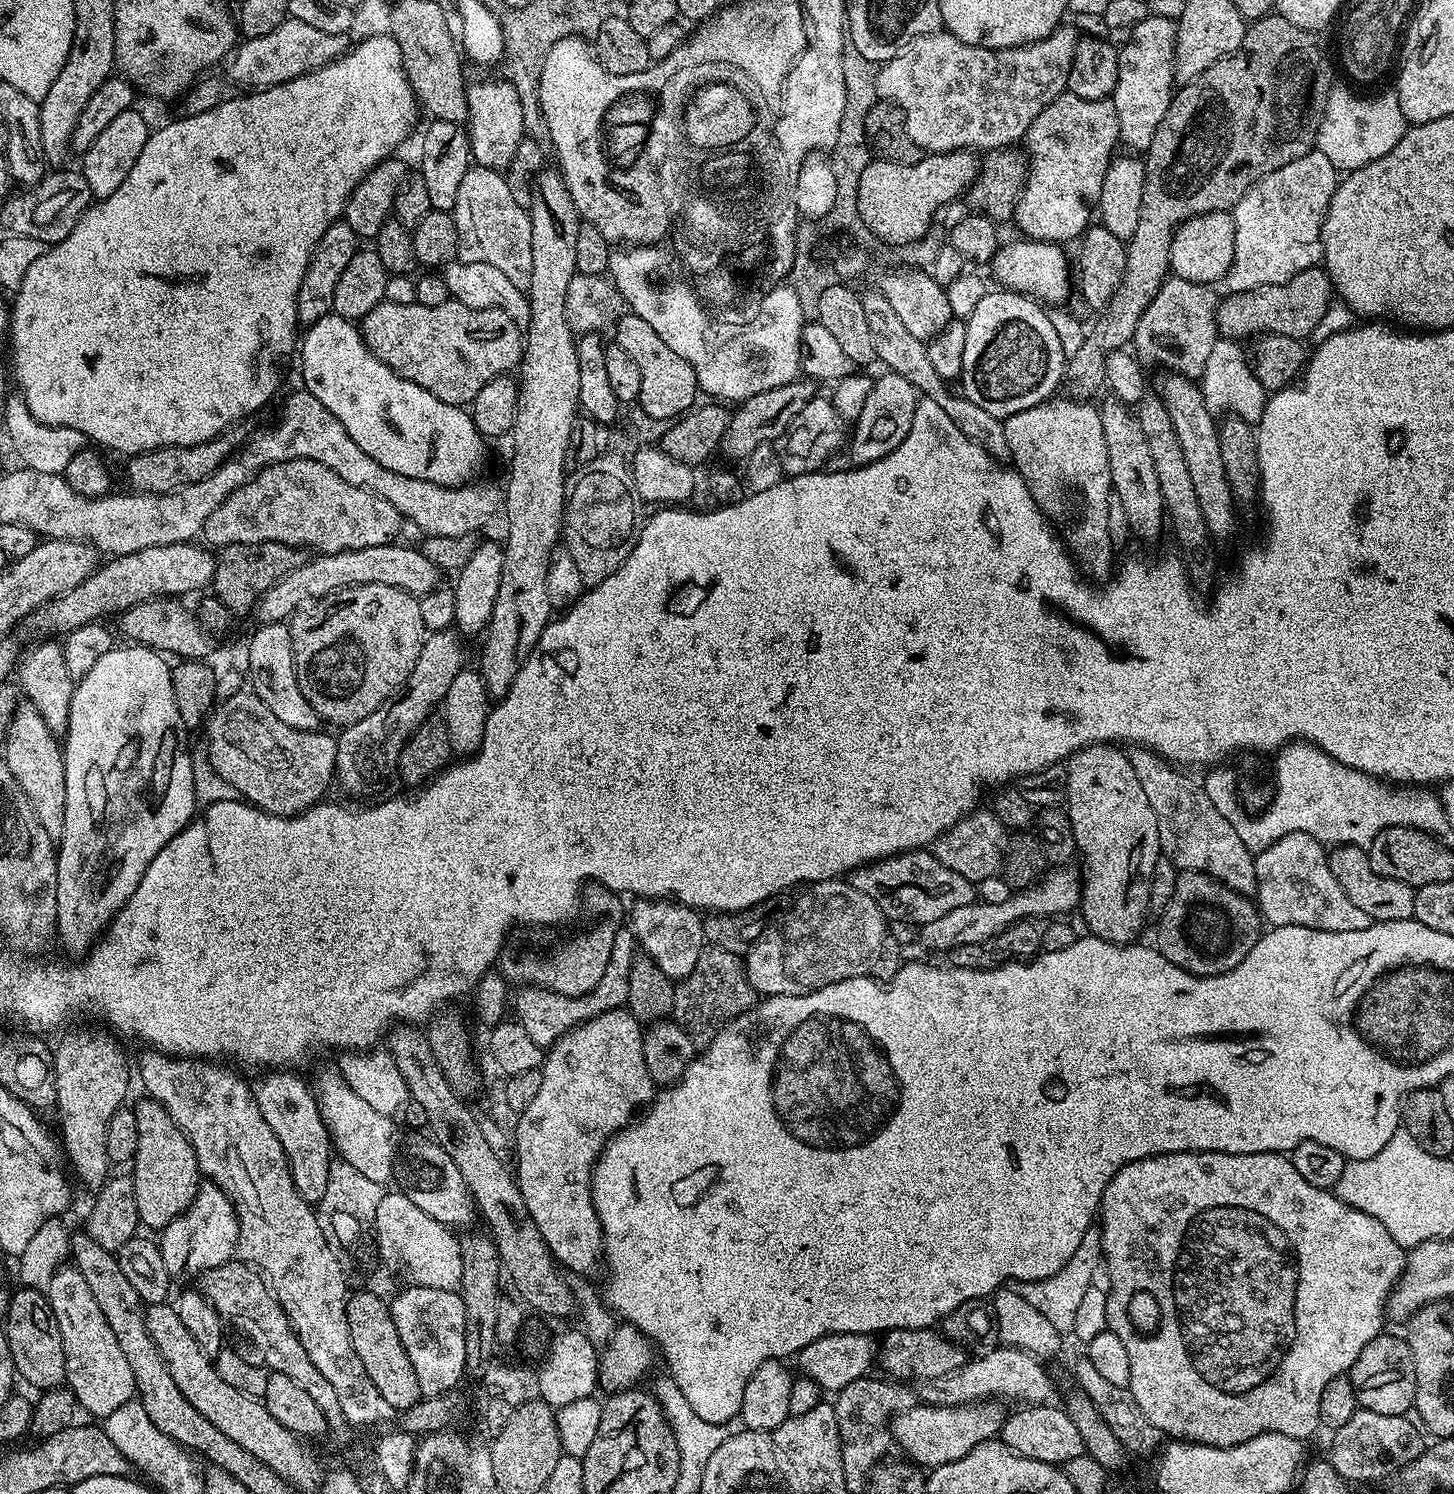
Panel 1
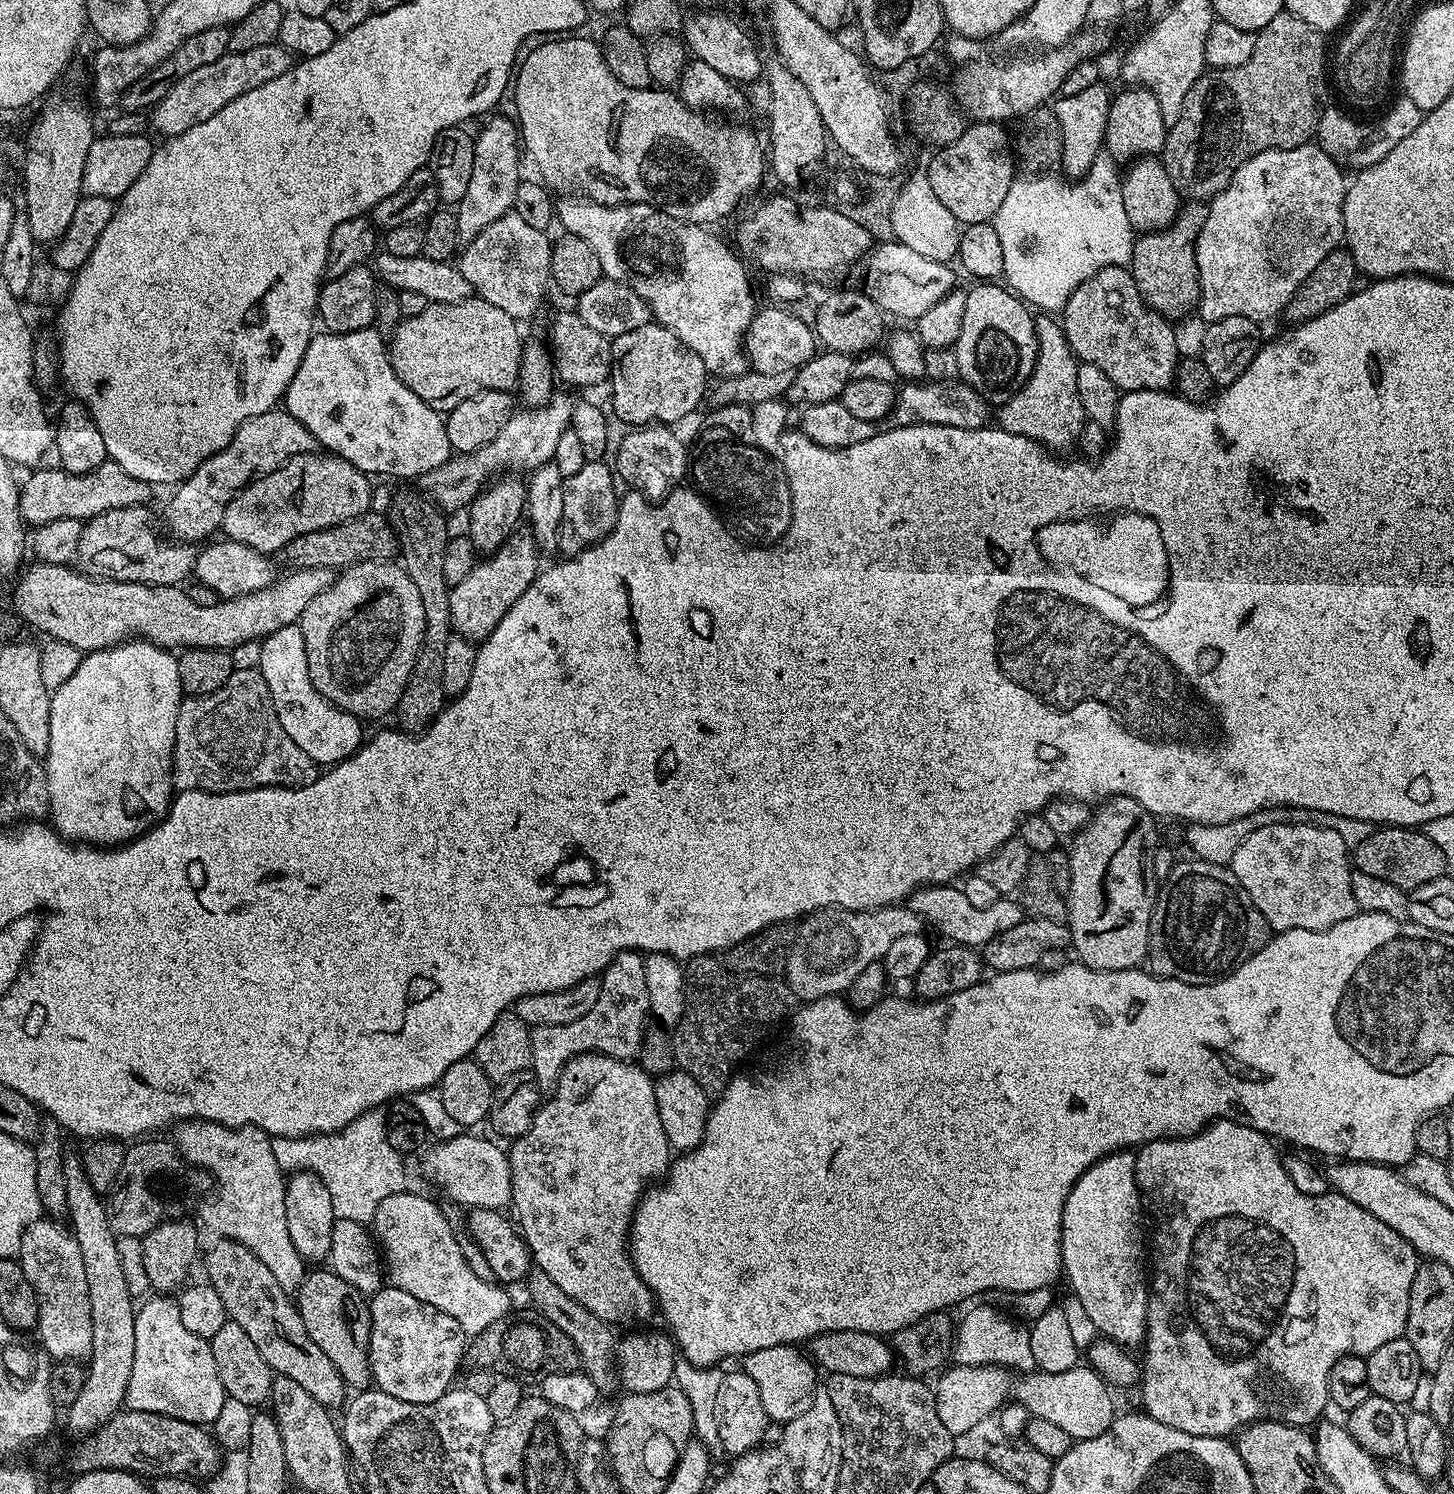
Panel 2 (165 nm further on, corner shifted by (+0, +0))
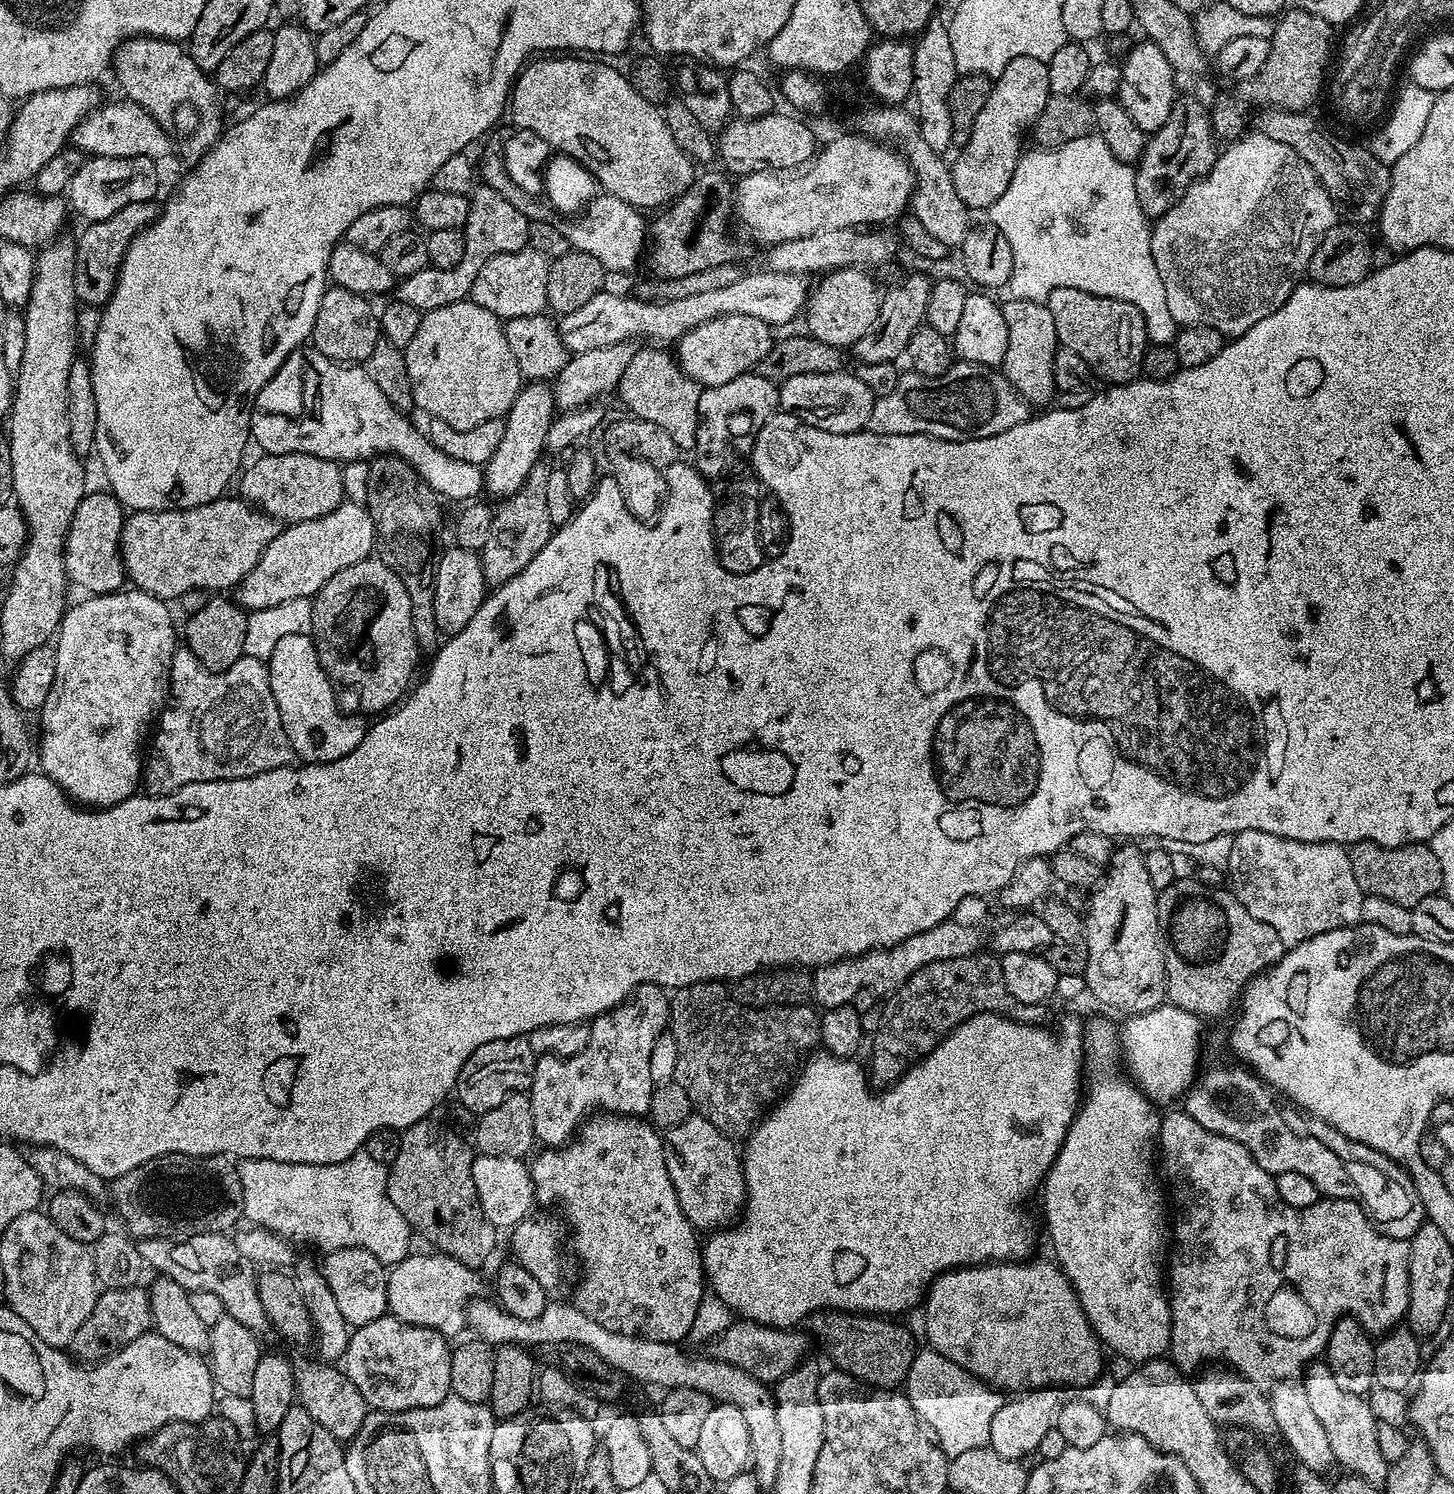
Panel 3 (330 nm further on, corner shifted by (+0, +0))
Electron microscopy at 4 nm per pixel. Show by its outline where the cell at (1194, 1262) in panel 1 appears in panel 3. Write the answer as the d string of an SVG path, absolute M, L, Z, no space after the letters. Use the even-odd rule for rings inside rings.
M1183 1110L1163 1113L1158 1137L1158 1160L1164 1163L1164 1176L1172 1187L1170 1200L1176 1203L1174 1212L1174 1243L1170 1248L1170 1267L1166 1272L1166 1288L1170 1293L1168 1309L1172 1311L1172 1342L1170 1359L1177 1368L1189 1370L1195 1364L1204 1364L1207 1360L1225 1360L1246 1380L1257 1386L1275 1386L1291 1381L1305 1371L1307 1365L1317 1359L1316 1356L1328 1347L1328 1339L1338 1321L1351 1318L1359 1322L1369 1334L1383 1334L1392 1331L1408 1315L1408 1245L1407 1240L1395 1240L1382 1234L1368 1219L1363 1208L1353 1200L1333 1200L1322 1198L1314 1206L1295 1208L1281 1202L1276 1189L1276 1176L1262 1170L1258 1162L1234 1138L1214 1134L1206 1130L1199 1122L1194 1122L1190 1114Z

